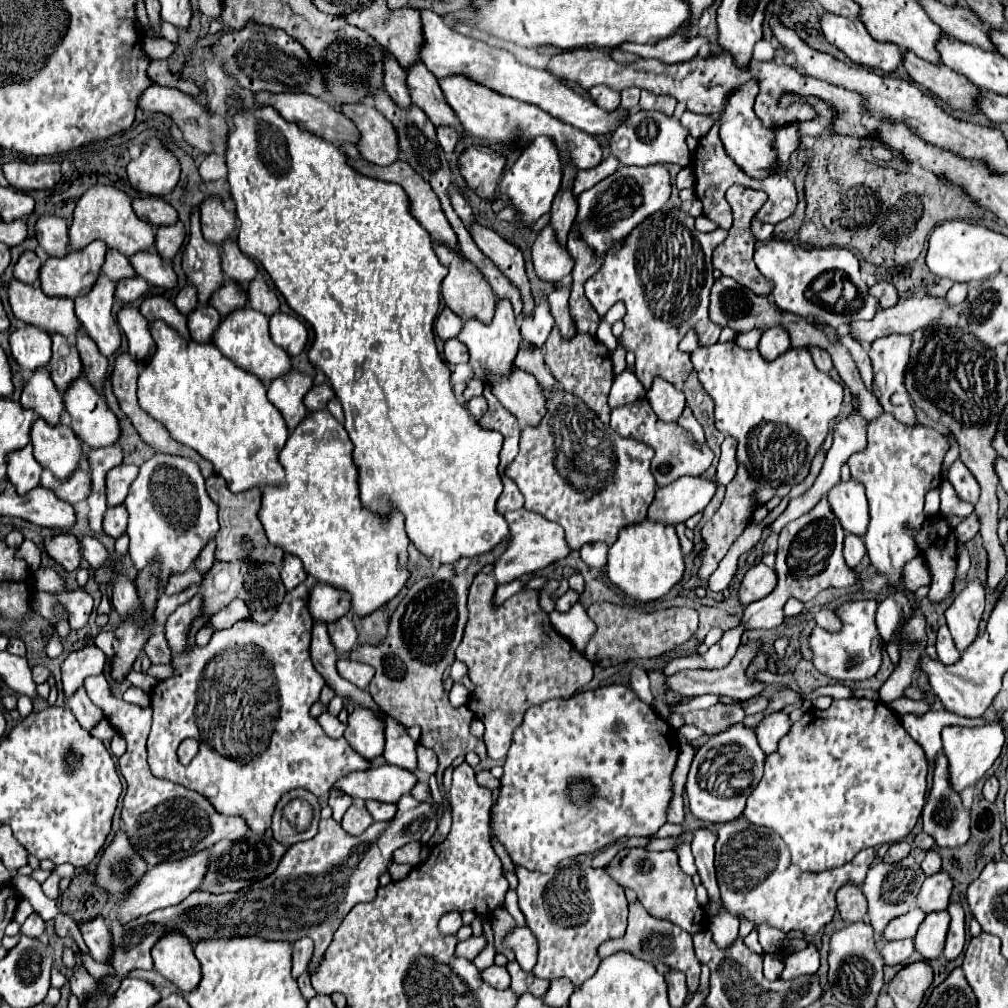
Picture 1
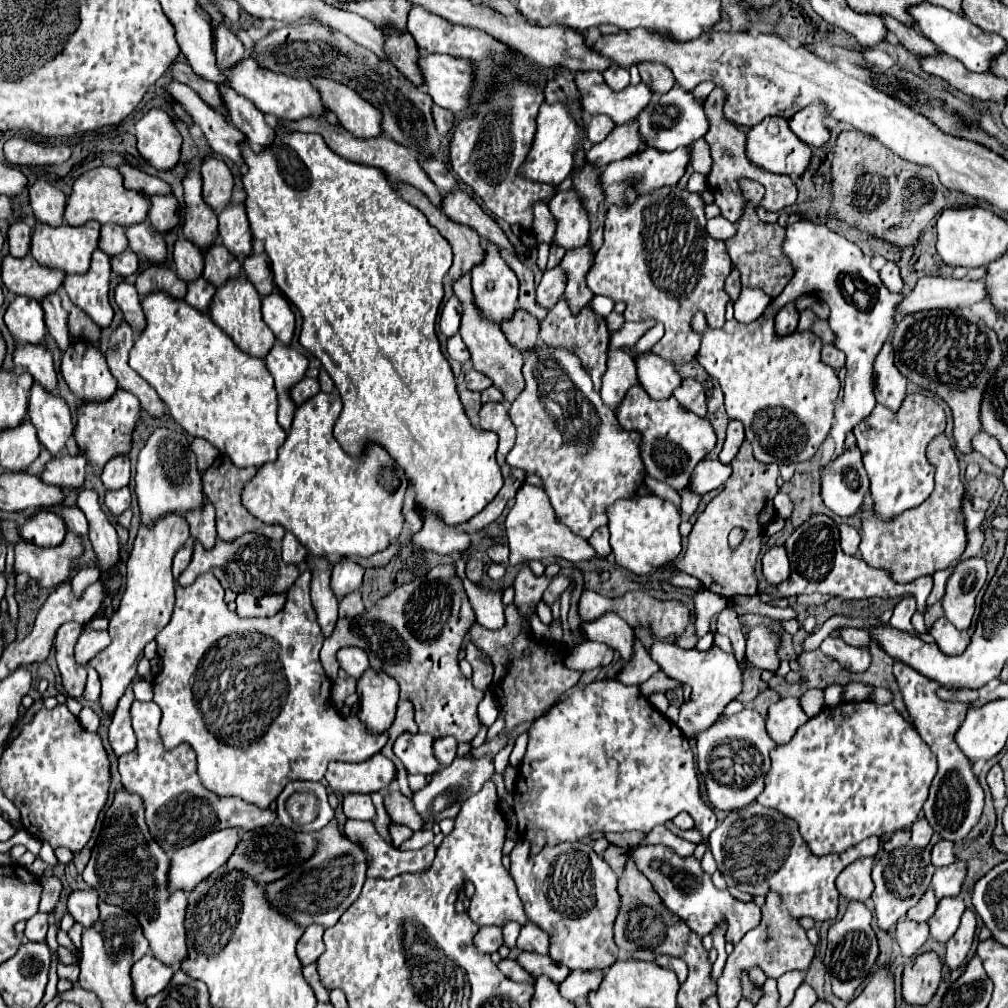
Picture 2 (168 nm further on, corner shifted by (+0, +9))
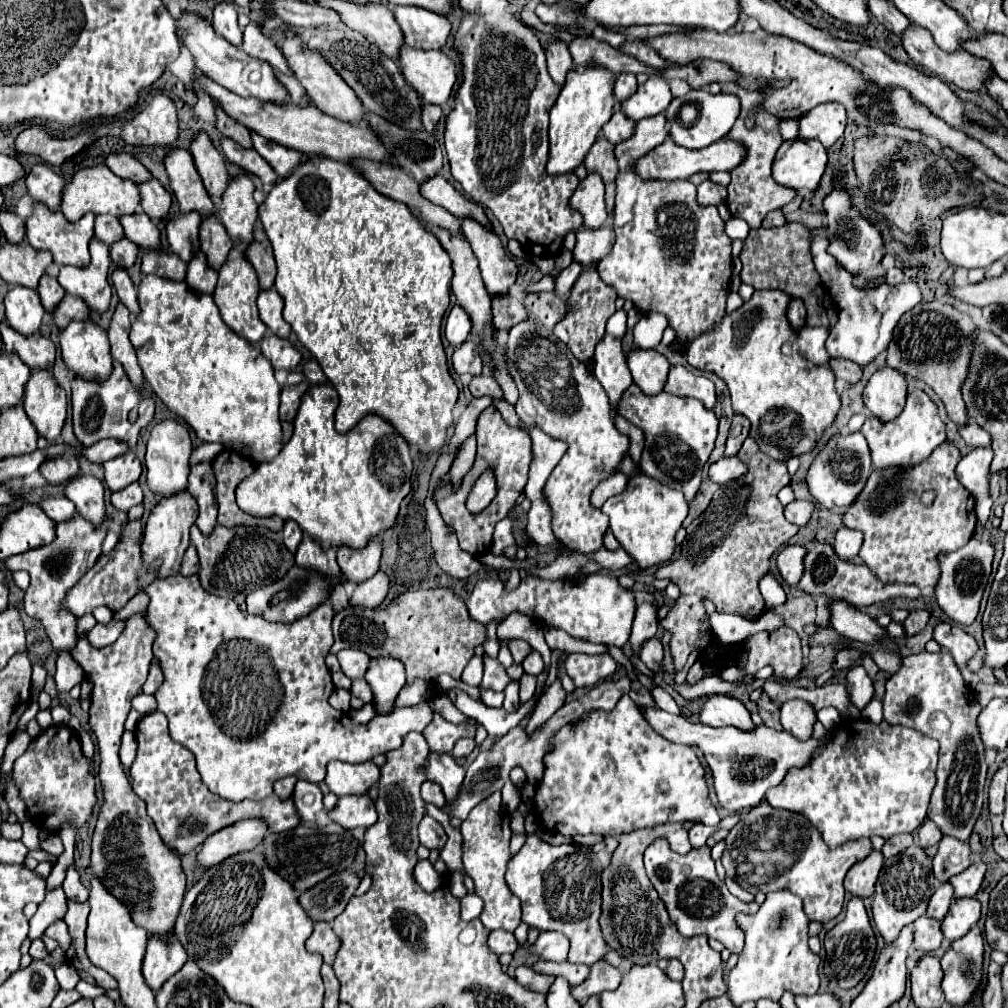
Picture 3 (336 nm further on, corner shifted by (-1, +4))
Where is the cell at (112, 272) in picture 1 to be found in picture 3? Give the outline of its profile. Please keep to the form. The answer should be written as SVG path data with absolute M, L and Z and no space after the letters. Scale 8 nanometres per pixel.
M96 217L94 231L96 231L94 237L108 247L114 241L120 241L124 237L124 231L122 231L122 225L120 225L118 217Z

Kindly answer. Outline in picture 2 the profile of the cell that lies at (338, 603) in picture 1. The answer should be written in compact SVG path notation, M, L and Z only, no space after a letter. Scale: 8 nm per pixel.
M343 558L335 564L333 568L333 576L331 576L331 588L335 590L335 594L339 598L343 598L349 592L359 590L361 582L363 582L363 566L359 566L357 562Z

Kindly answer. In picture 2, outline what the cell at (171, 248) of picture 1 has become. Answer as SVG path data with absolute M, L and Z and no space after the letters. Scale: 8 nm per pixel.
M151 196L149 198L151 208L149 208L149 222L159 230L167 232L169 228L179 224L177 216L177 200L175 196Z

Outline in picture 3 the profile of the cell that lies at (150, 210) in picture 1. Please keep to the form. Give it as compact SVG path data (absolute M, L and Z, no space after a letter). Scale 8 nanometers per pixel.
M118 153L118 155L108 155L106 157L106 167L116 173L118 177L122 179L128 179L136 185L142 185L146 181L152 179L152 173L142 165L138 163L132 155L126 155L126 153Z

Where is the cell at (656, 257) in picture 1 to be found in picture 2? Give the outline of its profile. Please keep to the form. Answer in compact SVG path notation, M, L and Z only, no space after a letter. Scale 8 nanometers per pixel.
M665 186L653 190L645 196L637 196L633 204L615 206L607 210L605 220L605 242L595 256L595 264L587 274L587 286L601 296L609 296L615 302L623 300L627 304L625 320L647 320L655 318L665 324L665 336L655 344L653 352L673 364L689 362L695 358L701 344L701 336L691 330L691 320L695 312L707 316L709 328L721 328L725 324L725 306L729 294L725 292L725 278L731 272L731 260L725 242L717 242L707 234L705 202L699 194L679 190L677 186Z

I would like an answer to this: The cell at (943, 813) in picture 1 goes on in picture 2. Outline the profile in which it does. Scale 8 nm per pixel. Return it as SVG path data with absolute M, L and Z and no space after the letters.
M895 660L893 674L899 684L905 708L909 712L909 718L913 720L913 726L921 734L921 738L929 744L929 748L935 752L939 760L937 776L933 778L933 784L929 788L929 798L923 806L925 818L929 820L931 828L943 838L943 840L963 840L969 830L979 822L981 810L983 810L983 788L973 778L973 770L969 764L969 758L957 748L957 742L953 740L959 724L965 720L969 704L953 704L945 702L937 696L939 684L935 680L929 680L915 668L909 668L905 662Z

